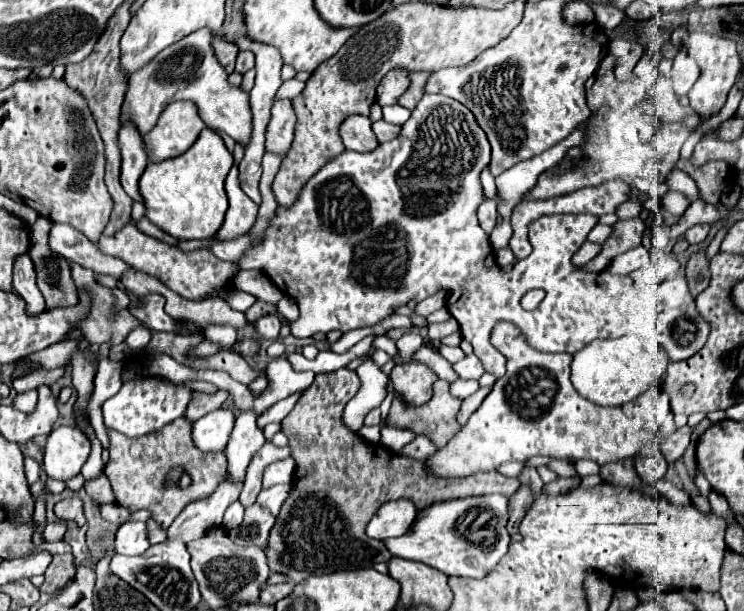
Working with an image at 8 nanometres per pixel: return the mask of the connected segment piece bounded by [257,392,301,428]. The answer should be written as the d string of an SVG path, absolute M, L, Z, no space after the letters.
M297 392L297 394L293 394L293 396L285 398L285 400L275 402L271 408L267 408L267 410L257 418L257 426L263 428L263 426L269 424L269 422L281 422L281 420L293 410L293 406L295 406L295 402L297 402L299 396L301 396L301 394Z

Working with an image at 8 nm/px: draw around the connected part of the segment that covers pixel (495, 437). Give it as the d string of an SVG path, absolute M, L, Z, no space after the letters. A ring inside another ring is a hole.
M499 322L493 328L491 344L507 358L507 372L493 384L489 396L471 414L461 432L445 448L425 458L427 474L441 478L469 476L493 470L507 460L529 460L533 456L573 456L575 460L589 458L607 464L635 456L657 432L657 388L647 390L637 400L623 406L595 406L571 386L571 354L547 354L535 350L527 344L523 332L511 322Z

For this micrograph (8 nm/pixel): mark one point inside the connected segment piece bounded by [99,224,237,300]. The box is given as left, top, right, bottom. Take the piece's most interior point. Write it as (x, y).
(194, 274)

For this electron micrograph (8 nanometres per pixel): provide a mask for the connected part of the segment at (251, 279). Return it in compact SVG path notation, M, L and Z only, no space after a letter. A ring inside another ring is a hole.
M239 270L234 279L235 287L238 290L255 296L257 300L277 304L283 292L271 284L271 280L261 274L261 270Z

